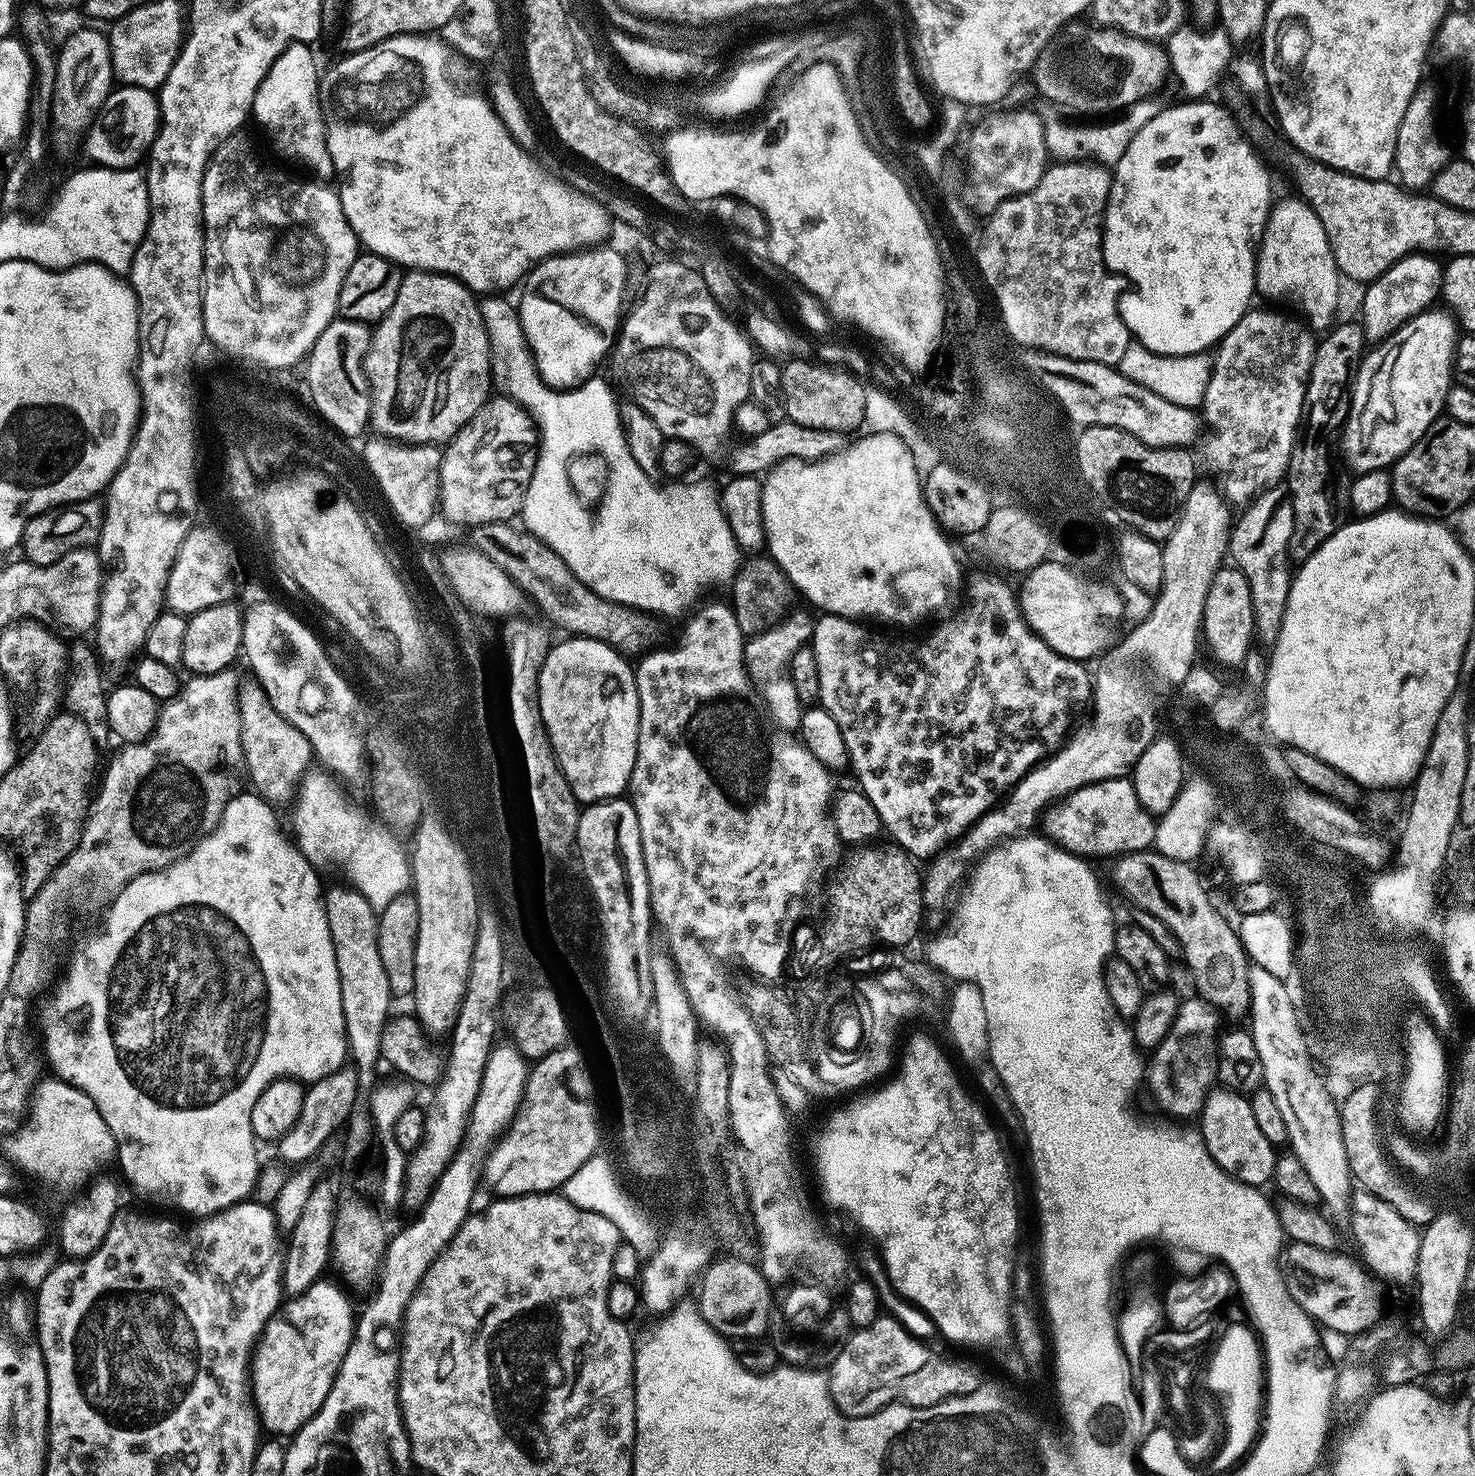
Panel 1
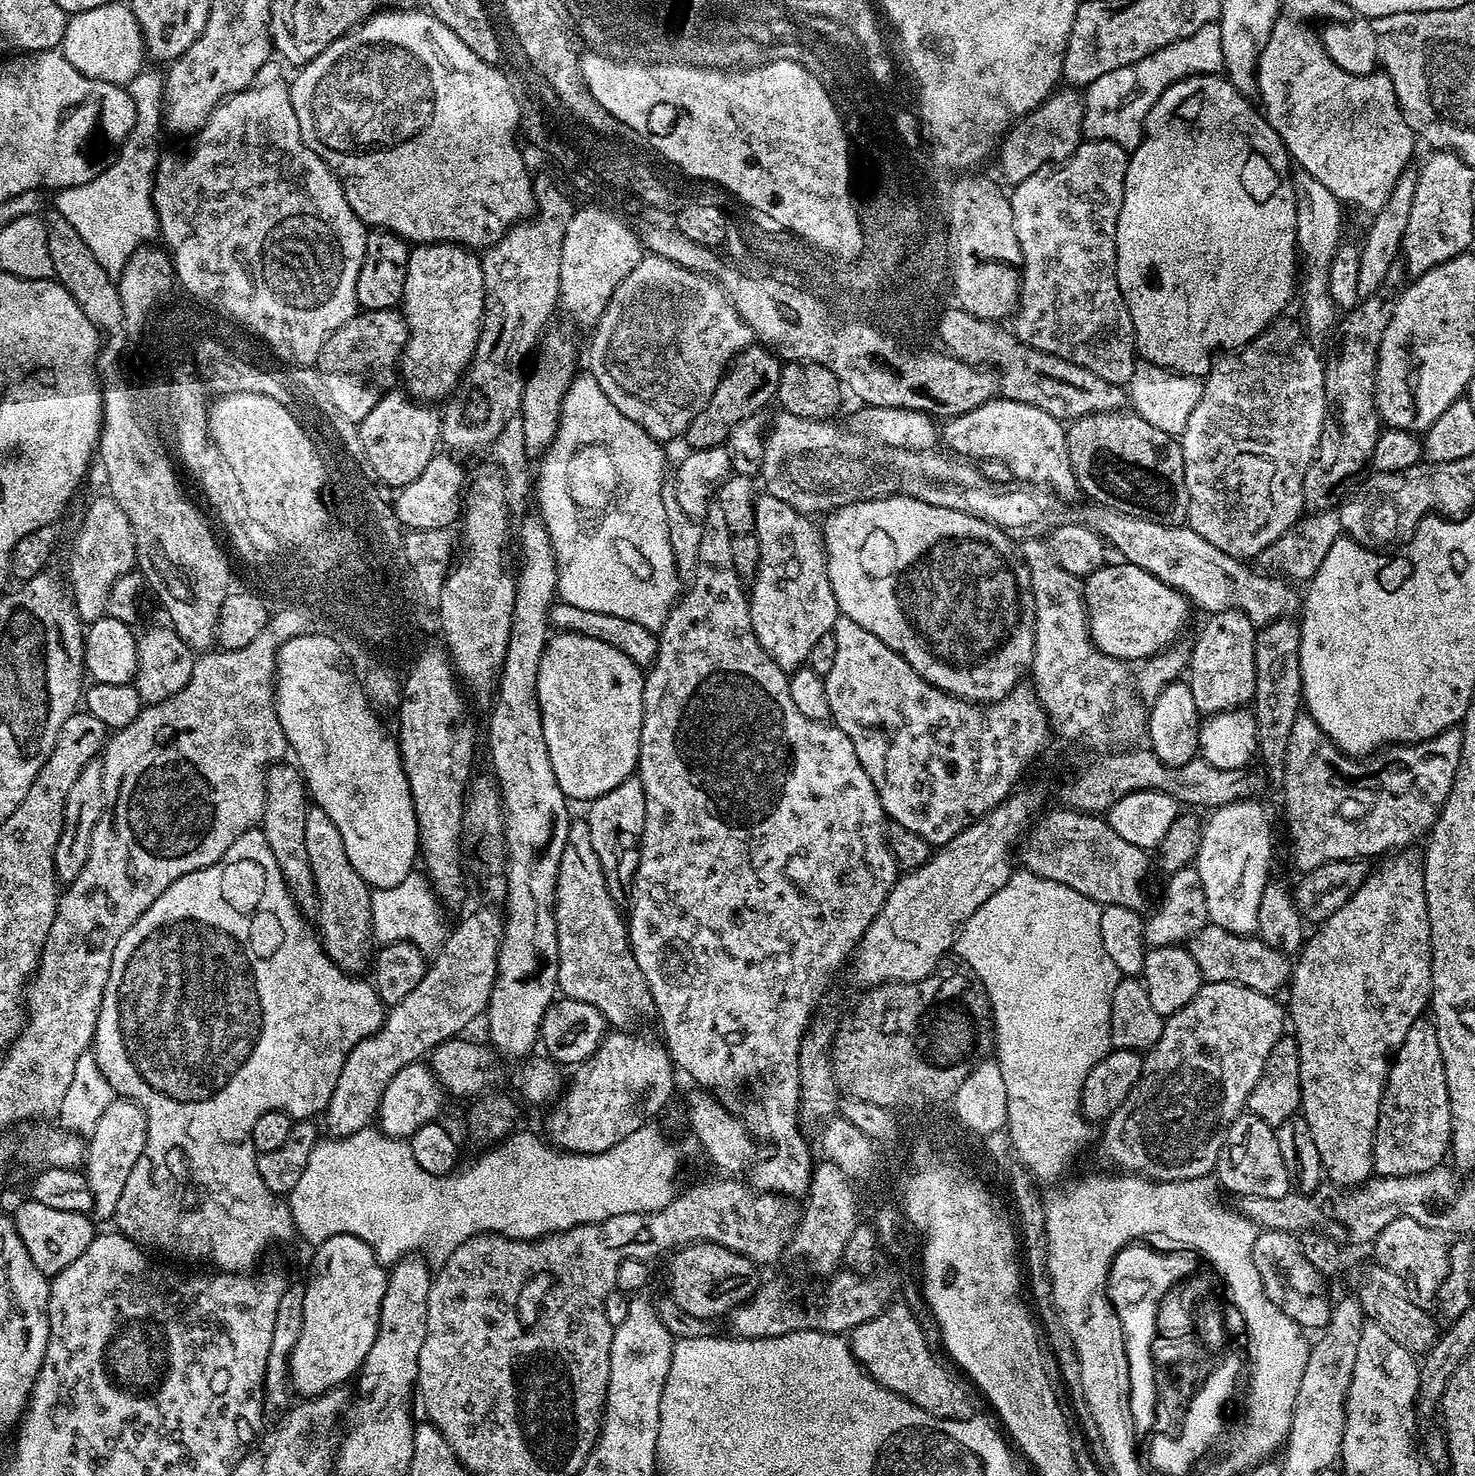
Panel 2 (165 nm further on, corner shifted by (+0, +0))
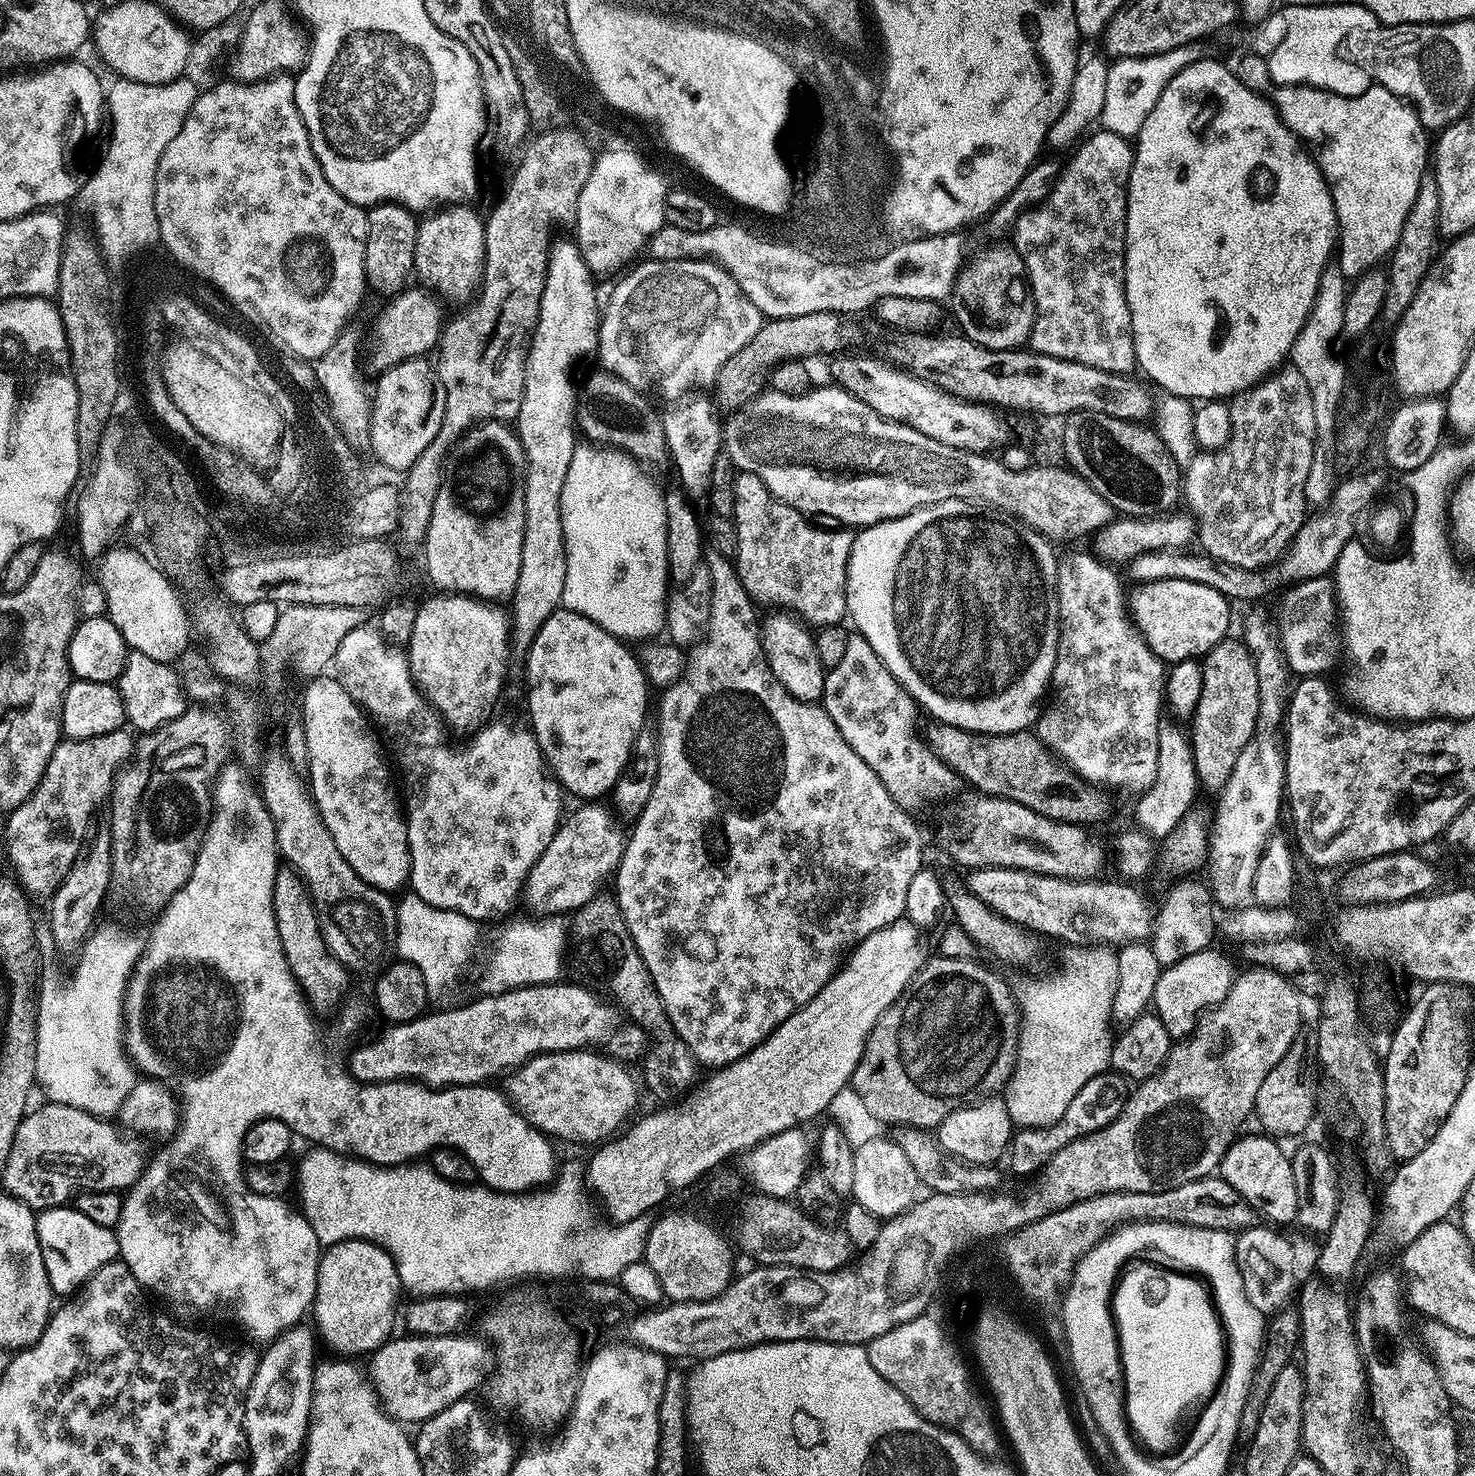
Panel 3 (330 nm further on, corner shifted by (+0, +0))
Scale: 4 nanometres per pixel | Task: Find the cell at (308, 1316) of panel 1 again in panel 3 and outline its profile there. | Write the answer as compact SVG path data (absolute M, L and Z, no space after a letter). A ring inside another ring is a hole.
M343 1240L321 1251L316 1299L310 1312L316 1315L319 1335L340 1351L337 1353L371 1354L393 1335L392 1327L398 1324L396 1299L399 1296L402 1296L400 1279L390 1253L370 1240Z

